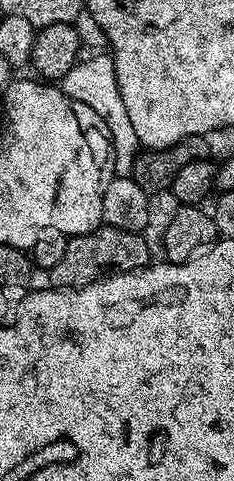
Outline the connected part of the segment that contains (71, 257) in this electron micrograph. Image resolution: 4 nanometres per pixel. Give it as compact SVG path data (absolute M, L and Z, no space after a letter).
M104 225L92 234L68 237L65 256L62 256L49 272L50 285L57 290L73 290L86 286L89 282L98 282L99 279L112 274L143 269L152 261L151 254L143 243L143 237L142 233L130 234L124 230L114 230L109 225Z

